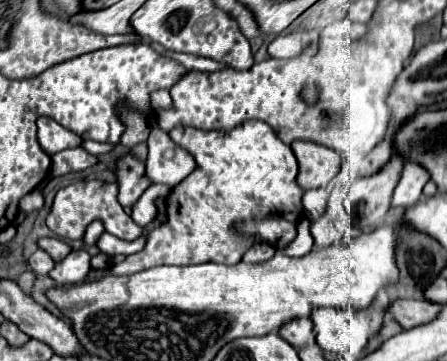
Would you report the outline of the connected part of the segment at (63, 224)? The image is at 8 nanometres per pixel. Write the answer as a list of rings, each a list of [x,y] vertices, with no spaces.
[[[81,180],[79,184],[71,184],[65,190],[59,190],[53,202],[53,208],[47,216],[47,226],[61,238],[83,240],[85,228],[93,220],[103,220],[105,230],[121,240],[135,240],[143,234],[143,228],[137,226],[131,216],[127,216],[117,202],[117,184],[105,184],[99,180]]]

